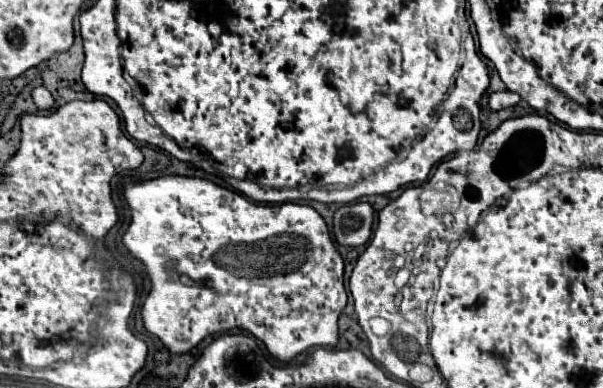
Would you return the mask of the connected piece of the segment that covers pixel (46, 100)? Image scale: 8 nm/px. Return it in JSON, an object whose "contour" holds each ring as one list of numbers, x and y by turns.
{"contour":[[35,87,33,89,33,93,31,93,31,97,33,97,33,103,39,107,39,109,51,109,53,107,53,97,51,97,51,93,45,89,45,87]]}

